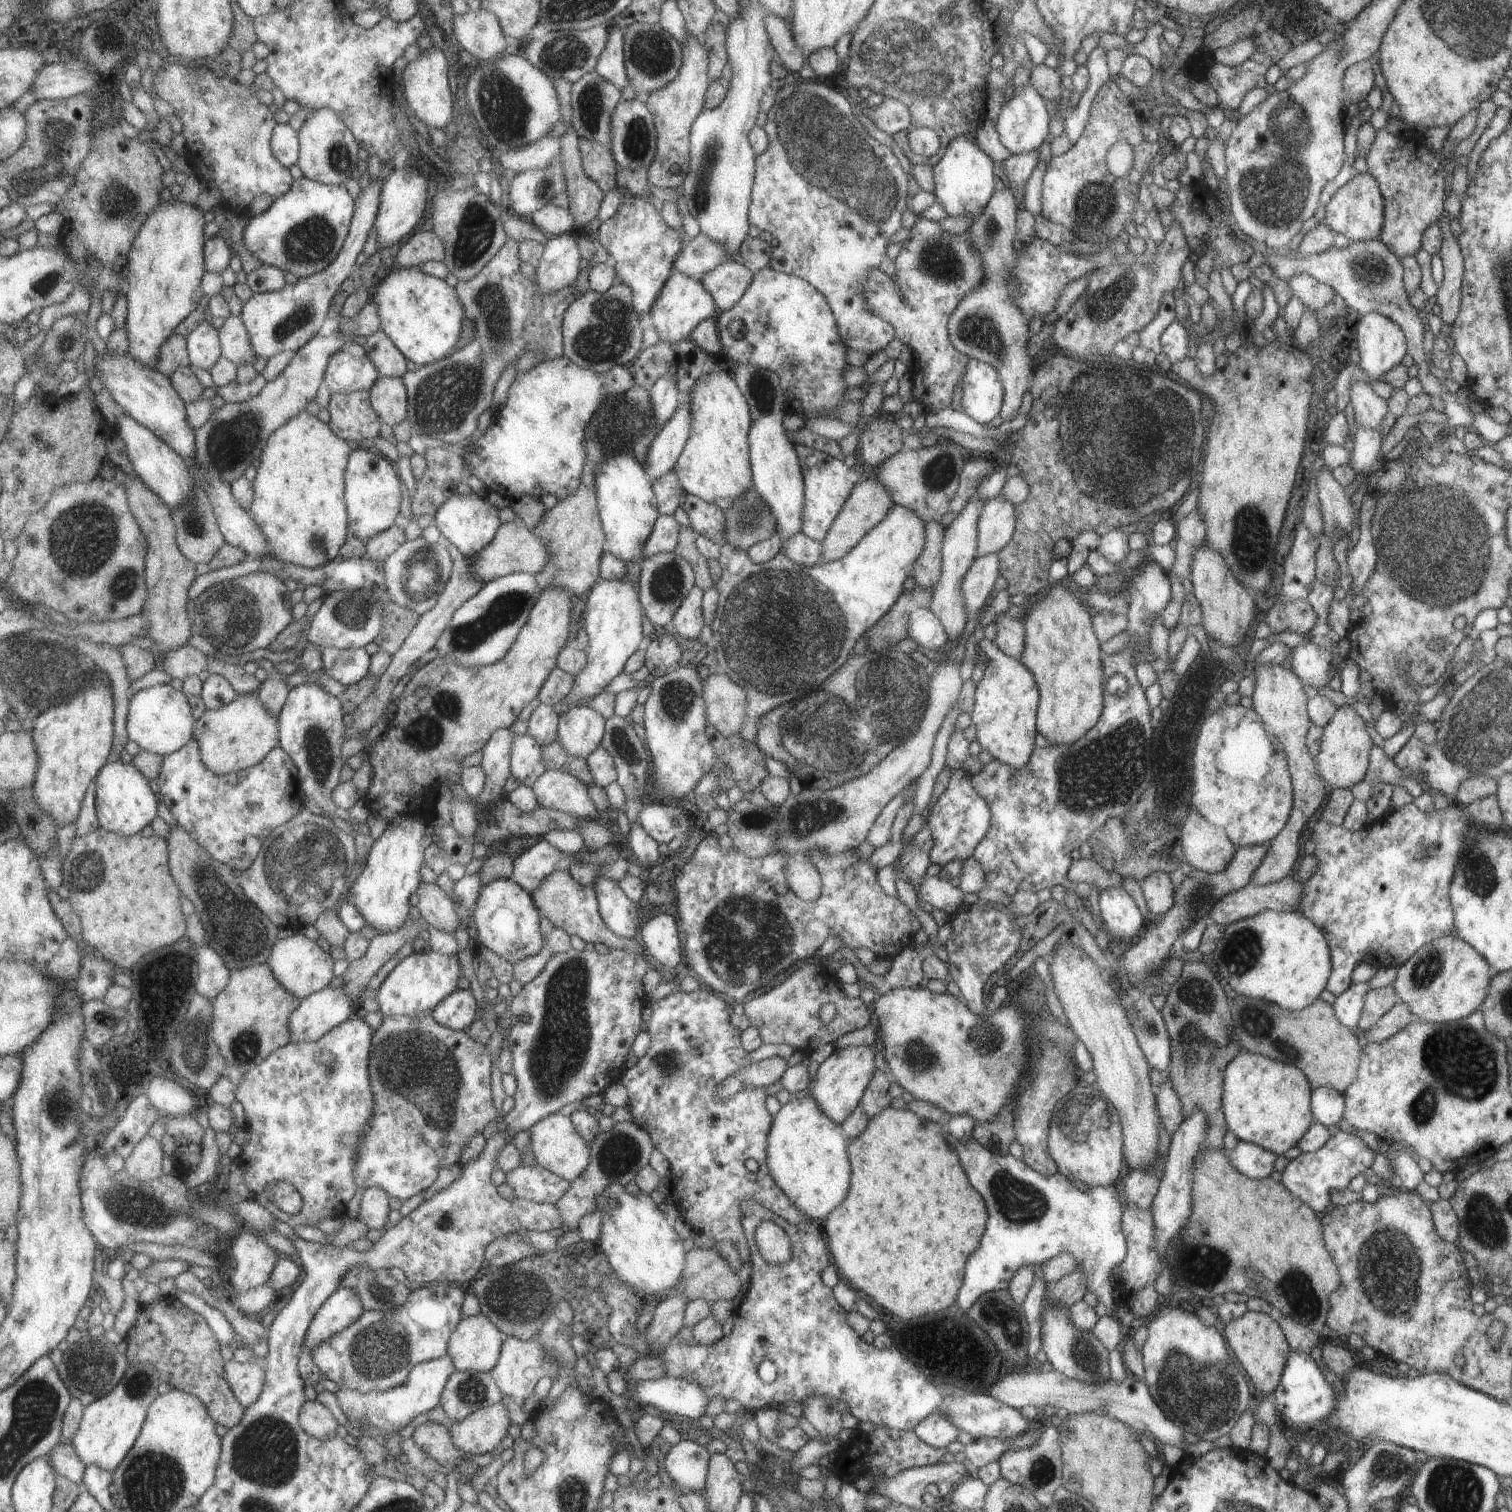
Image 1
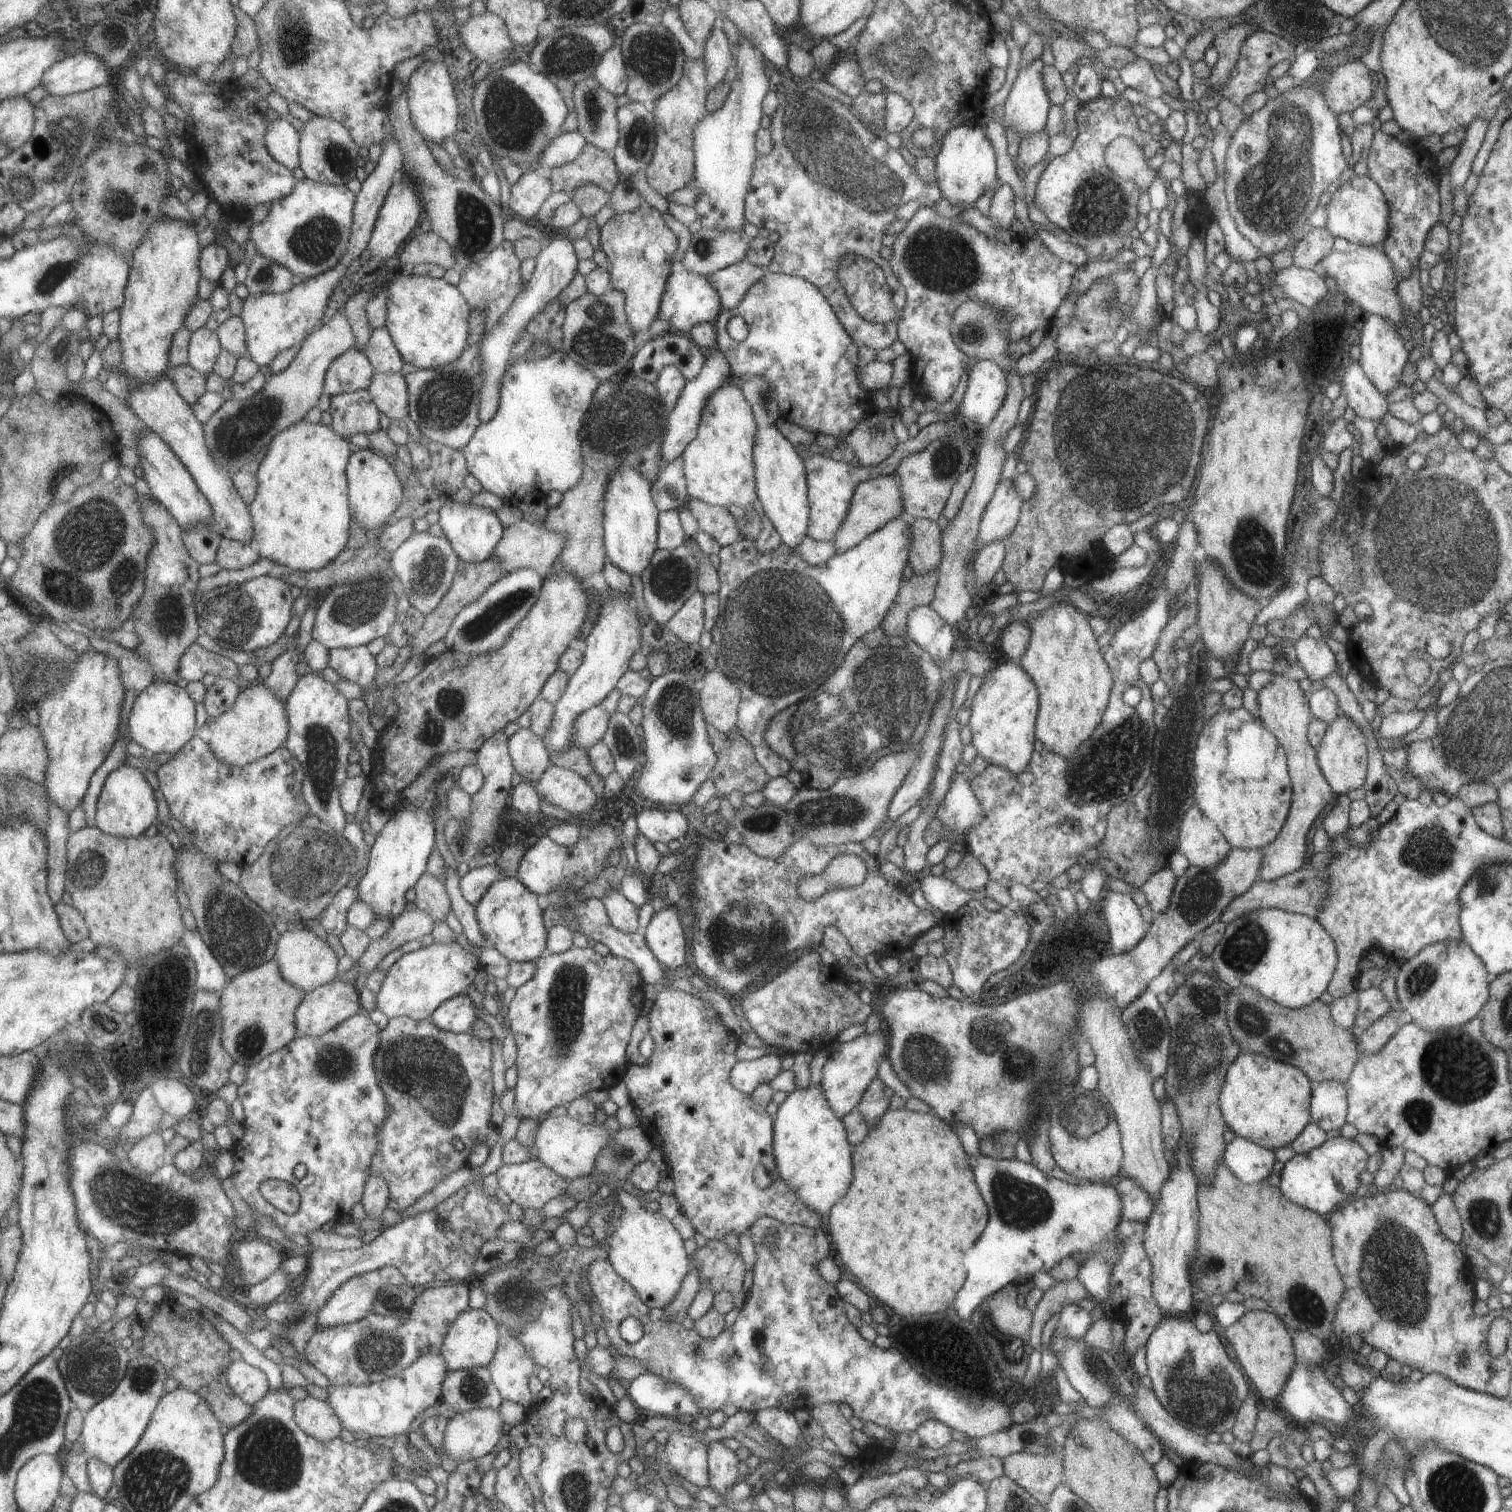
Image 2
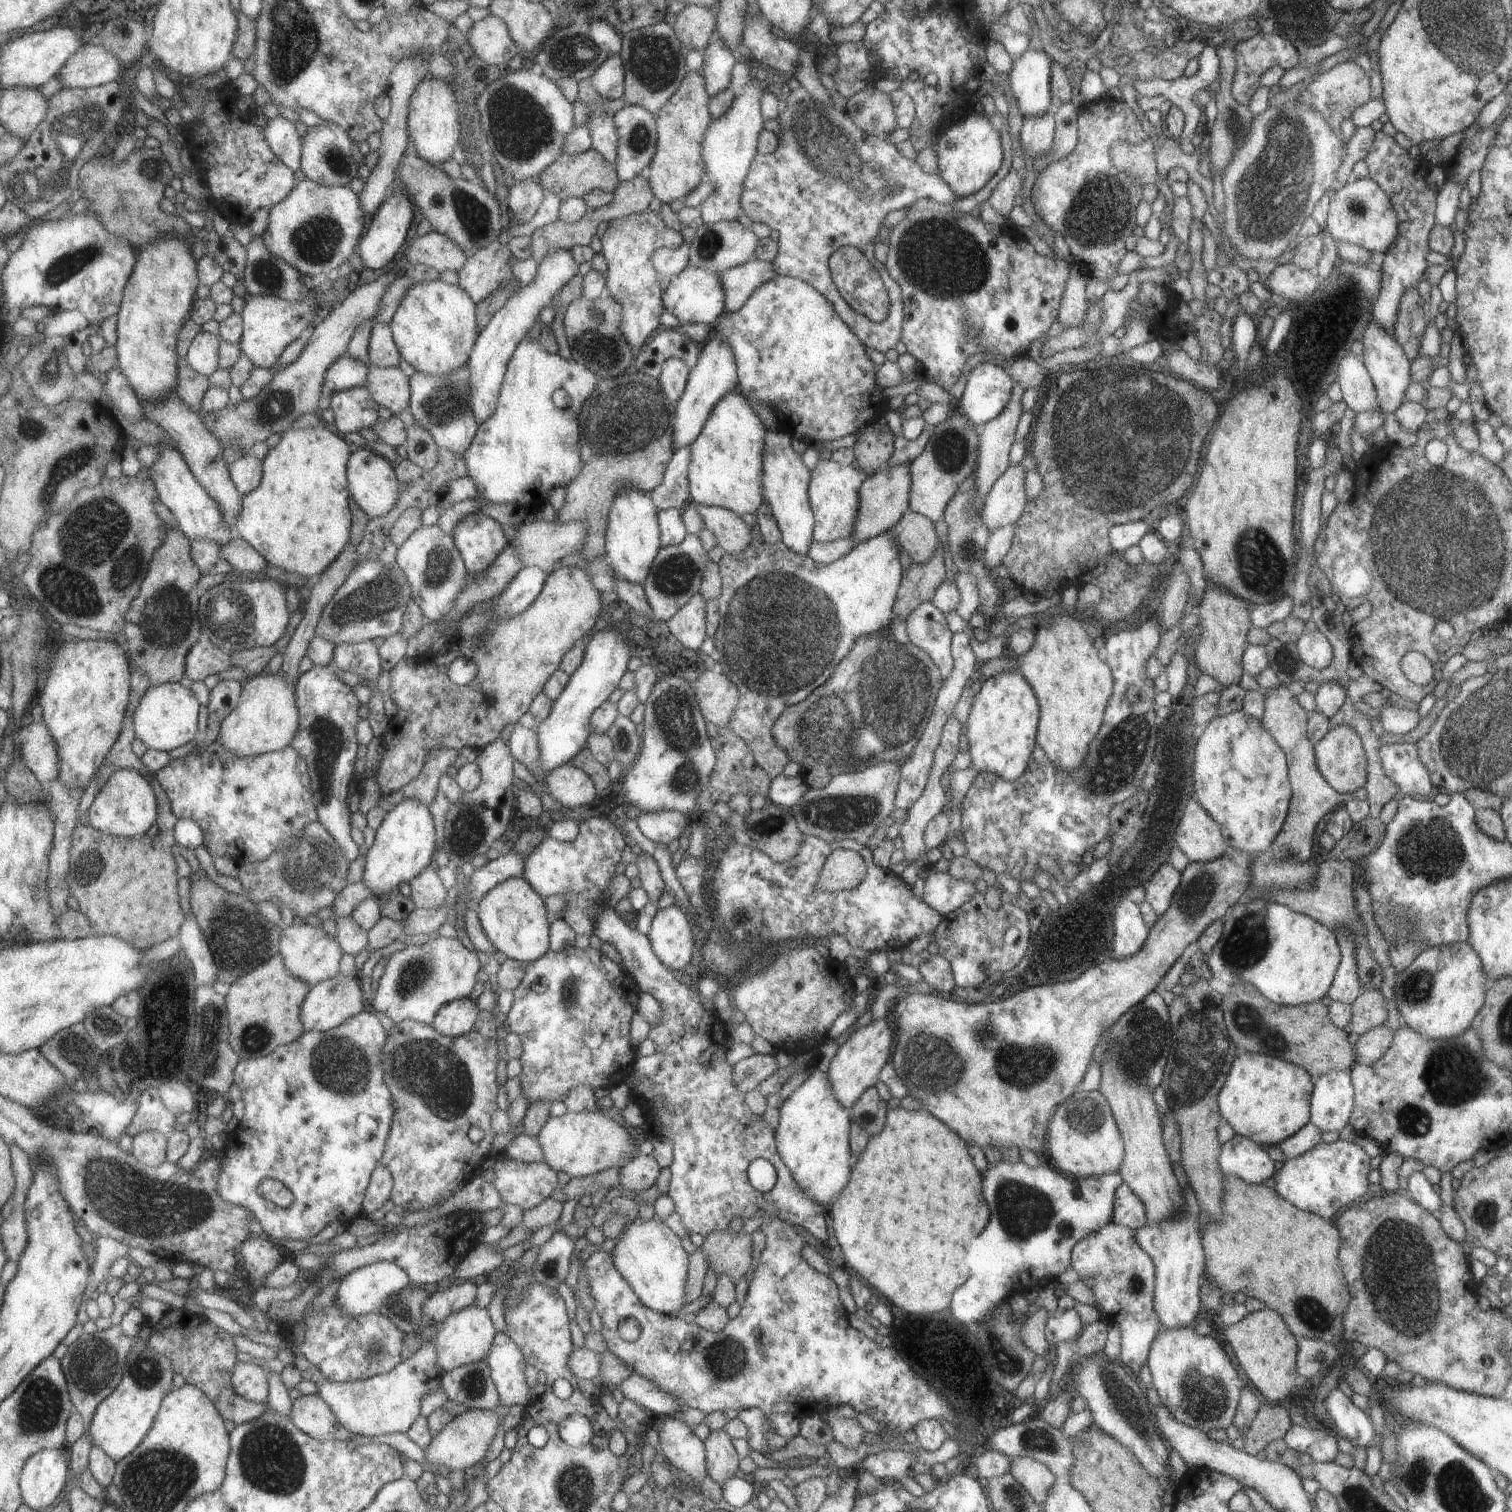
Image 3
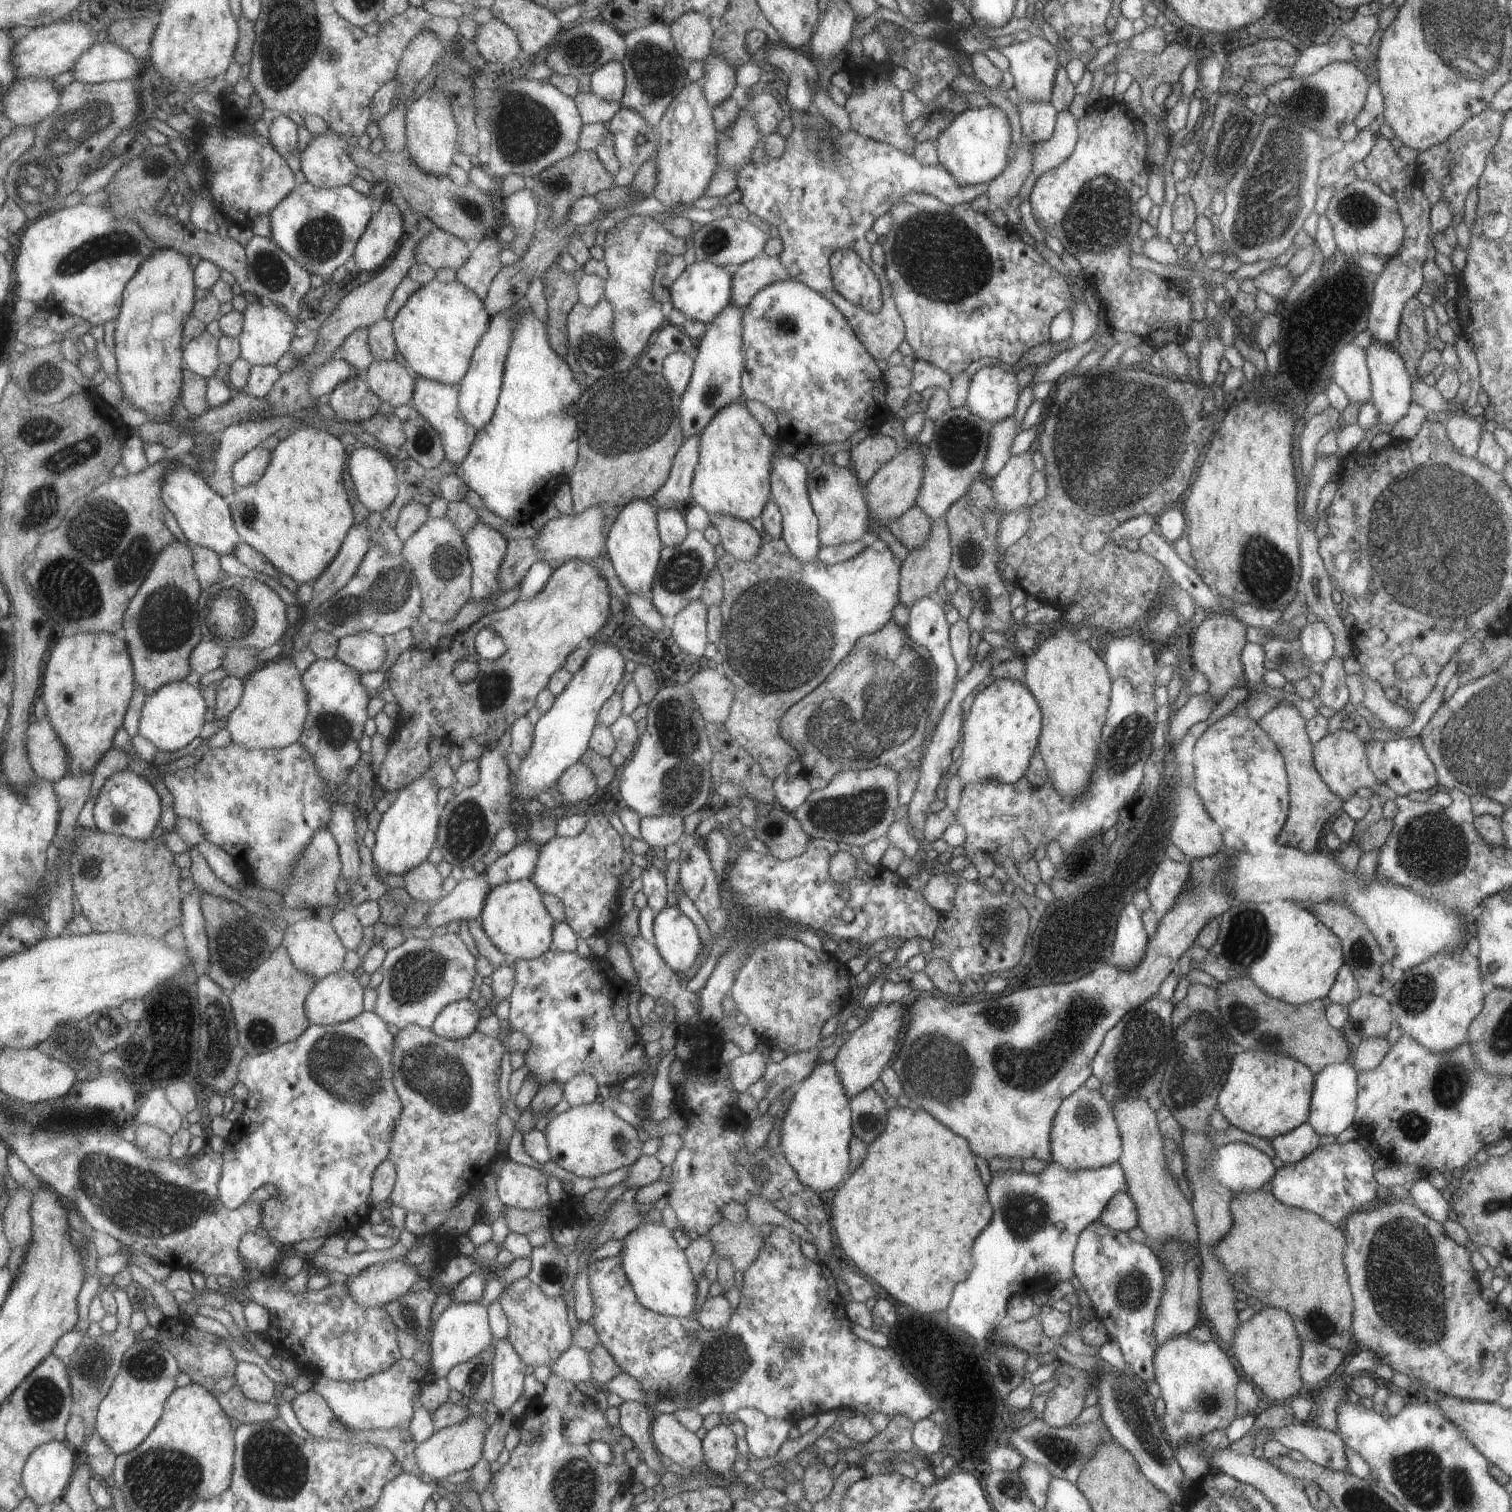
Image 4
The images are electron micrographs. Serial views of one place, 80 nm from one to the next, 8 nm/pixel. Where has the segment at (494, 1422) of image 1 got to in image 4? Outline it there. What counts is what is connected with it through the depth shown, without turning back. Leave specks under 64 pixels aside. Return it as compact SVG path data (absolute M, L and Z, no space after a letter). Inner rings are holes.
M469 1416L467 1420L453 1424L448 1428L433 1434L429 1440L419 1443L416 1448L417 1462L421 1466L421 1478L431 1478L431 1481L438 1482L442 1478L455 1472L469 1470L481 1460L481 1452L484 1447L485 1430L489 1429L490 1424L485 1421L483 1416Z

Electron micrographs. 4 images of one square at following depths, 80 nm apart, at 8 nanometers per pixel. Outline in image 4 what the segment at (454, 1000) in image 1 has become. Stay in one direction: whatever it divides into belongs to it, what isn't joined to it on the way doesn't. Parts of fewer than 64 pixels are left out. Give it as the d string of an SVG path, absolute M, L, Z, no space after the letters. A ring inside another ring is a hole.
M473 1000L455 1002L437 1016L434 1032L449 1040L465 1040L478 1031L481 1022L481 1008Z

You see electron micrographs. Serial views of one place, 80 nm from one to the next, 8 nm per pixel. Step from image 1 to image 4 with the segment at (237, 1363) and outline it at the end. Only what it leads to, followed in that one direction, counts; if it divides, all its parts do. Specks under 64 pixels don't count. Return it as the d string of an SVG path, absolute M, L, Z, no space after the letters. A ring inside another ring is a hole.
M239 1361L236 1378L243 1394L256 1402L272 1402L277 1394L277 1389L275 1389L277 1384L257 1364Z

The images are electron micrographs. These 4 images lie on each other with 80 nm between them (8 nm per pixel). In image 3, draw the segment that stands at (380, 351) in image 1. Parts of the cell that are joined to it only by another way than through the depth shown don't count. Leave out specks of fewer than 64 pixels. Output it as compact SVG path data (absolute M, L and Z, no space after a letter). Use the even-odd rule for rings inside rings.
M375 322L370 340L371 366L398 367L401 364L401 357L391 325Z

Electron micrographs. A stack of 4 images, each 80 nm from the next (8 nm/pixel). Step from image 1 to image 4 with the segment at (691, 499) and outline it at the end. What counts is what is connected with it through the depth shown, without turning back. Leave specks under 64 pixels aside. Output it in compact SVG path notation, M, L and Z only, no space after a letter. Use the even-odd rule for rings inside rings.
M709 514L709 525L719 532L719 543L725 553L741 562L753 560L765 540L748 522L727 514Z

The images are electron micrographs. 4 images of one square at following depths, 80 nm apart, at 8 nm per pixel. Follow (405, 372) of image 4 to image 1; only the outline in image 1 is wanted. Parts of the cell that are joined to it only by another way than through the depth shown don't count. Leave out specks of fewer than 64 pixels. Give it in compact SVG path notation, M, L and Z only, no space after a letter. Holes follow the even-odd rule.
M381 377L370 390L373 406L382 422L392 428L409 420L408 388L401 377Z

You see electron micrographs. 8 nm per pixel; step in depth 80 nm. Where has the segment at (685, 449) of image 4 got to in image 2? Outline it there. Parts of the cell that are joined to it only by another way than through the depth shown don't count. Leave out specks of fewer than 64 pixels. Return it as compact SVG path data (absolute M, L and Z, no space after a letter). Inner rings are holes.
M680 457L661 468L650 487L653 502L659 513L678 510L685 506L685 500L689 496Z

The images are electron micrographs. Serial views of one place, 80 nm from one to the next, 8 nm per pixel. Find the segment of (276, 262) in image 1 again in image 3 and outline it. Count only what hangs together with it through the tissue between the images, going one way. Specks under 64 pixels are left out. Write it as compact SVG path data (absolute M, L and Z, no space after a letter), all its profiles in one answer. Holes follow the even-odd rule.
M304 178L279 204L272 206L269 224L260 237L301 274L333 276L337 268L359 252L362 234L370 222L360 194L355 194L348 185L323 186Z

